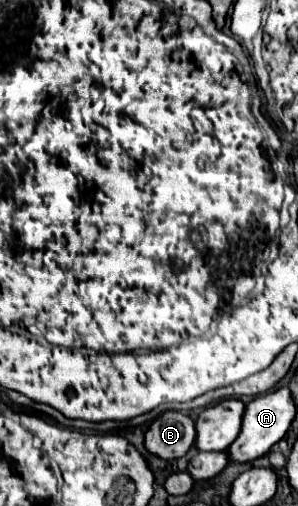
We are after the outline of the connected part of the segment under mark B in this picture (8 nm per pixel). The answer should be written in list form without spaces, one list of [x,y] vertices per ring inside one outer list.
[[[164,411],[162,415],[158,415],[144,437],[144,447],[164,459],[178,459],[182,457],[196,439],[196,429],[194,429],[194,421],[180,413],[180,411]]]

